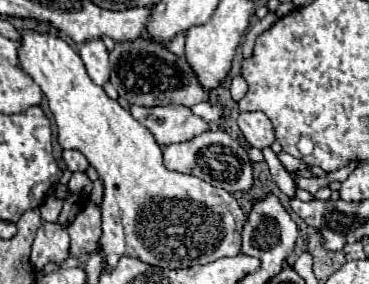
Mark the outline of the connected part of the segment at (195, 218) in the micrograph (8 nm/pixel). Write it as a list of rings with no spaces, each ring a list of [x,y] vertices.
[[[25,32],[21,36],[21,52],[19,52],[21,68],[39,84],[43,94],[49,100],[49,108],[57,122],[57,140],[61,148],[79,150],[91,166],[99,172],[105,194],[101,202],[103,212],[103,234],[101,246],[107,256],[105,262],[109,268],[117,264],[121,256],[139,258],[151,266],[161,268],[189,268],[195,264],[209,264],[223,256],[237,256],[241,250],[241,228],[245,224],[245,214],[241,212],[233,194],[221,188],[213,188],[205,180],[191,176],[169,172],[161,160],[161,148],[153,140],[153,134],[137,122],[131,112],[123,110],[117,100],[109,100],[105,90],[93,84],[87,76],[85,64],[79,54],[59,36]]]

